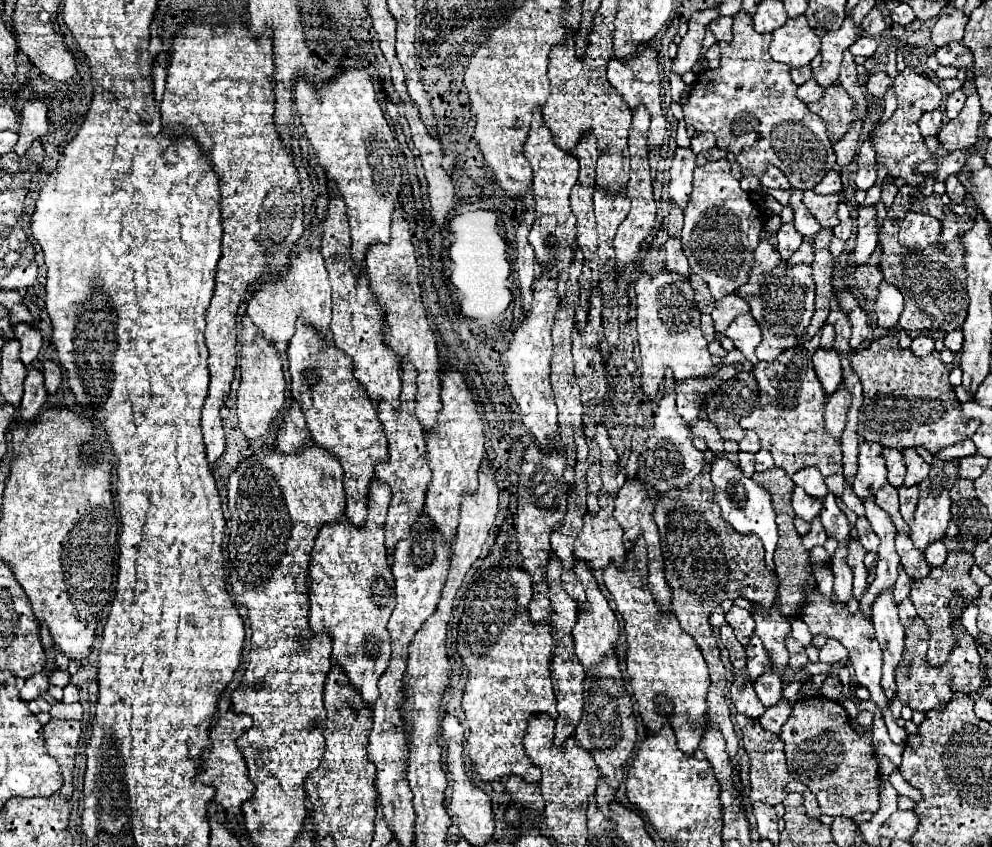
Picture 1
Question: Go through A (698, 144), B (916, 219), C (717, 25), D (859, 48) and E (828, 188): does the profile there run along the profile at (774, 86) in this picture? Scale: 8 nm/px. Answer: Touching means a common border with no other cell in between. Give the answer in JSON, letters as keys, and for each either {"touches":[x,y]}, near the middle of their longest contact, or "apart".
{"A":{"touches":[710,133]},"B":"apart","C":{"touches":[731,32]},"D":"apart","E":{"touches":[823,178]}}

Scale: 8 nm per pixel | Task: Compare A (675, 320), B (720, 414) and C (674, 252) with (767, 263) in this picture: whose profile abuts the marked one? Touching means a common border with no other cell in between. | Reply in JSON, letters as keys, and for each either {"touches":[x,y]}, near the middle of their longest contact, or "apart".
{"A":"apart","B":"apart","C":"apart"}

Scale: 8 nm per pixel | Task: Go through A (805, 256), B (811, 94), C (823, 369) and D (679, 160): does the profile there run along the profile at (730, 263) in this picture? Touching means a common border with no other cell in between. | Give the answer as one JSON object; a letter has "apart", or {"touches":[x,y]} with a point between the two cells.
{"A":"apart","B":"apart","C":"apart","D":{"touches":[691,189]}}

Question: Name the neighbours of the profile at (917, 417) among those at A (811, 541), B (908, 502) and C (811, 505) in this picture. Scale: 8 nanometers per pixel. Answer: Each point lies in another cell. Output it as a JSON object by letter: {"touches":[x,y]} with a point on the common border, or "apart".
{"A":"apart","B":"apart","C":"apart"}

